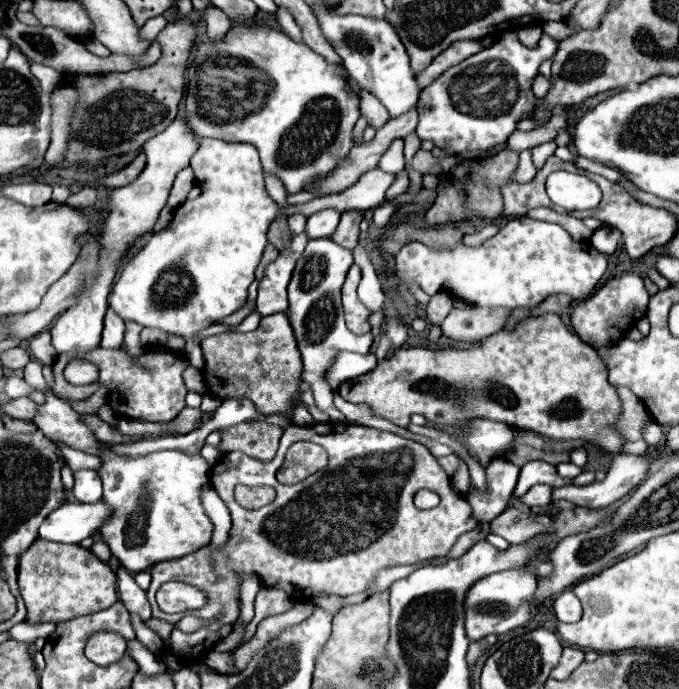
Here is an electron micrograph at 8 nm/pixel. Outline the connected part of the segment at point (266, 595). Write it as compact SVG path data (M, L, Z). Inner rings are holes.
M262 587L258 591L258 595L256 595L256 615L254 615L254 619L246 627L246 641L250 641L254 637L256 625L264 617L284 613L284 611L292 609L292 605L294 605L294 601L282 589L266 589L266 587Z

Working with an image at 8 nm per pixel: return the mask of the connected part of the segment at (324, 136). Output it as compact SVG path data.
M234 25L226 39L220 43L200 43L198 49L194 51L194 59L190 63L190 67L186 69L186 79L188 79L188 95L186 95L186 113L188 113L188 125L192 127L192 131L196 131L196 135L210 135L216 139L224 139L224 141L246 141L252 143L262 159L262 169L264 173L272 173L278 179L282 179L284 187L288 193L298 193L302 191L304 183L310 177L316 175L326 175L330 173L336 163L348 155L348 151L354 147L352 143L352 129L354 123L360 117L360 107L358 107L358 95L352 91L352 87L348 87L348 73L344 71L344 67L336 67L336 63L328 63L322 55L316 55L316 51L312 51L308 45L304 43L296 43L292 41L286 33L282 31L274 31L268 29L266 25L258 25L258 27L248 27L248 25Z

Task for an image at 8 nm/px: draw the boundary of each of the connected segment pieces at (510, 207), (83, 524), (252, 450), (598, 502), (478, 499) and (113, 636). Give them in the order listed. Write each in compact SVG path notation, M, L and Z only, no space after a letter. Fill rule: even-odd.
M552 157L552 159L546 161L544 169L538 171L538 175L534 177L534 181L530 181L530 183L510 183L510 185L504 185L502 187L504 215L520 217L520 215L526 215L534 207L550 207L550 209L562 213L560 207L556 207L556 205L550 203L550 199L546 195L546 189L544 189L546 177L550 173L558 171L558 169L578 169L578 167L572 165L572 163L564 163L558 157Z
M66 501L62 507L52 511L42 527L40 537L58 543L80 543L86 537L92 537L100 527L110 519L112 509L104 503L76 503Z
M262 421L240 423L236 427L224 429L220 449L224 453L242 451L254 459L268 461L276 455L282 433L284 429L280 425L266 425Z
M616 455L604 481L594 481L590 485L566 485L554 489L552 501L568 499L580 507L590 509L608 507L638 487L638 483L646 477L648 465L648 459L642 455Z
M494 459L486 469L486 485L482 489L474 487L466 501L472 507L474 519L492 521L498 517L510 503L520 467L506 459Z
M98 632L86 643L86 657L96 665L112 665L124 657L127 641L114 632Z

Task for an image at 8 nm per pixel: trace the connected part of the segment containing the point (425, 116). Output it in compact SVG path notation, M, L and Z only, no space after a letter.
M508 31L492 47L450 67L420 93L418 137L432 141L450 155L472 149L492 149L504 143L516 129L516 123L522 117L530 117L536 109L538 99L532 93L532 81L538 75L540 63L550 59L556 47L558 41L544 33L538 47L530 49L518 41L516 31Z

